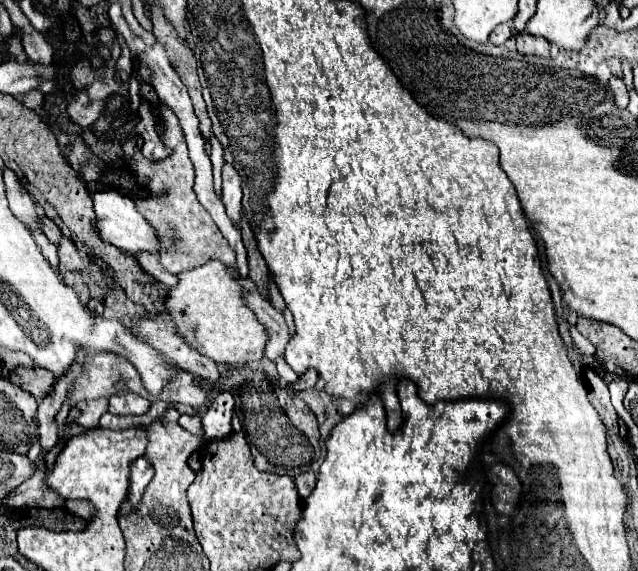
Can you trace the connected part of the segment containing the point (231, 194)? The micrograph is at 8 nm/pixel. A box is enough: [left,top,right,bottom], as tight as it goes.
[222,163,242,225]

